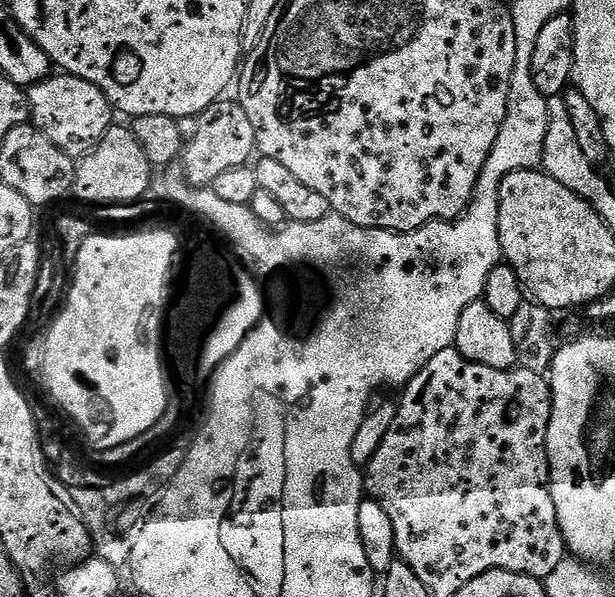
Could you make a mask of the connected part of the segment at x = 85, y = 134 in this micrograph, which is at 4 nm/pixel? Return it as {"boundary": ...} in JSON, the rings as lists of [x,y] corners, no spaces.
{"boundary":[[[53,73],[46,81],[27,88],[26,98],[31,126],[46,133],[46,137],[50,137],[50,141],[54,141],[62,153],[77,161],[89,155],[114,125],[112,102],[98,85],[90,85],[90,81],[82,77]]]}

